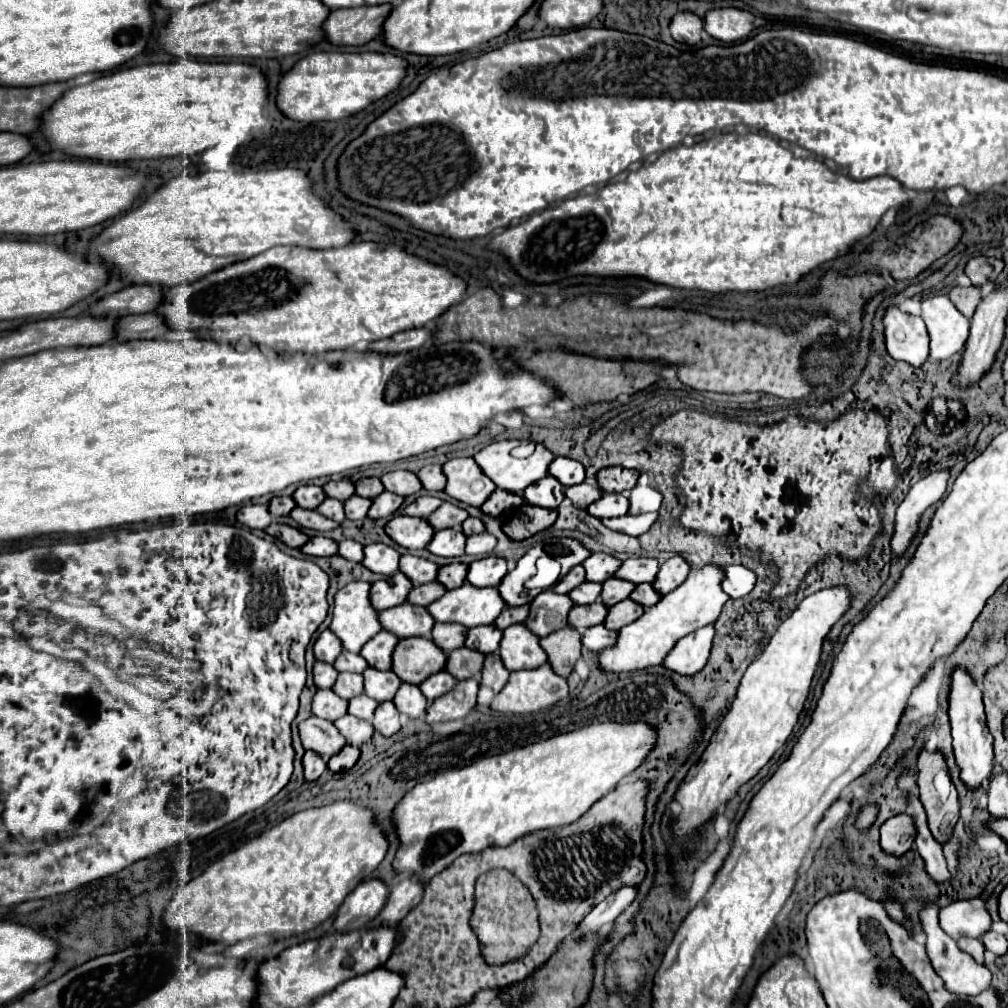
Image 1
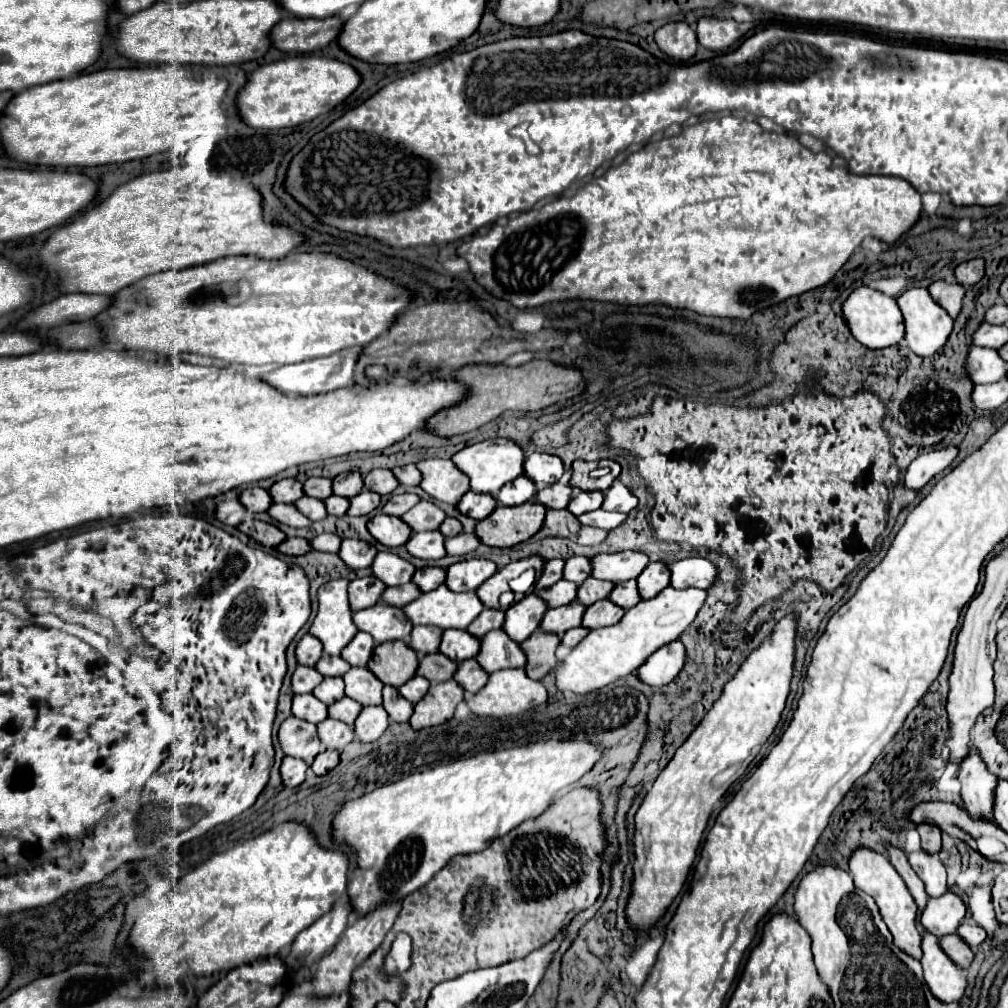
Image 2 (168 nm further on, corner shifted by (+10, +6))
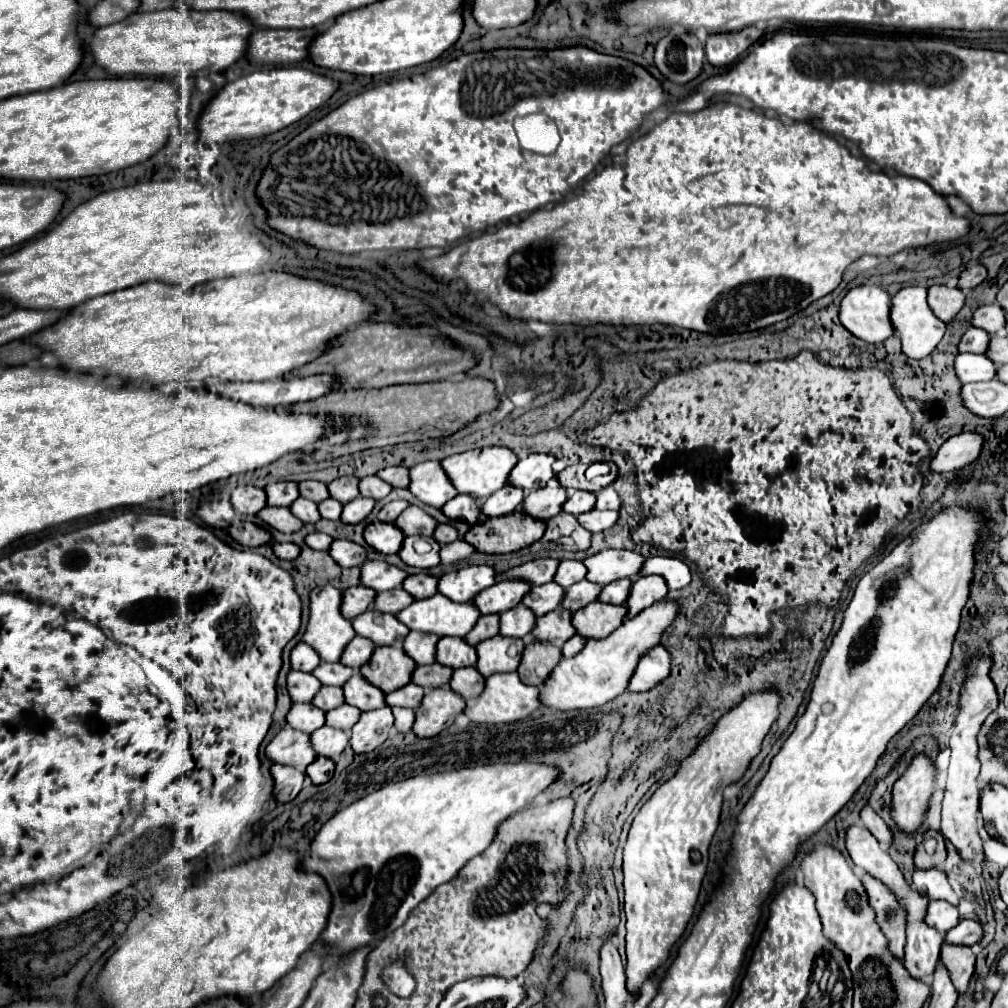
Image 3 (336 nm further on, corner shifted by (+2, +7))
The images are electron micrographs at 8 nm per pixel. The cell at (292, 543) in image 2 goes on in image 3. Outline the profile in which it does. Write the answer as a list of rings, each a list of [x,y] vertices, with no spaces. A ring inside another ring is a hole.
[[[284,542],[284,544],[274,544],[274,554],[278,558],[284,558],[284,560],[296,560],[300,556],[300,546],[292,544],[292,542]]]

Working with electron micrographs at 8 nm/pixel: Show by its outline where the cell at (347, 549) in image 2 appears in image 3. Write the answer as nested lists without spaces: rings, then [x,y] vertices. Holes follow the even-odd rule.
[[[334,540],[332,548],[330,548],[330,554],[344,568],[362,566],[364,562],[368,562],[366,550],[360,544],[354,544],[350,540]]]

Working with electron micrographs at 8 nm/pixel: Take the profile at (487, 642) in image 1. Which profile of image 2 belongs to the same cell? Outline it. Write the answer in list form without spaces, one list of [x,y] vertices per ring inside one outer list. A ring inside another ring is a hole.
[[[448,629],[442,635],[440,653],[444,653],[446,657],[452,657],[452,661],[456,661],[456,663],[474,659],[478,655],[478,649],[480,649],[480,639],[472,637],[468,631]]]

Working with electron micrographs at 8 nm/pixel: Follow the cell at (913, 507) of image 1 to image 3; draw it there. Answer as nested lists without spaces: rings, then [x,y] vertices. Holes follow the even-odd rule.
[[[964,432],[948,438],[930,460],[930,472],[952,472],[976,460],[982,448],[982,436]]]

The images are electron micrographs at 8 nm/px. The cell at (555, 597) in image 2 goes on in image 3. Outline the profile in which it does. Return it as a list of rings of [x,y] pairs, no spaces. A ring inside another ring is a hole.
[[[556,582],[544,584],[544,586],[532,586],[532,590],[524,596],[522,604],[532,608],[532,612],[536,612],[536,616],[544,616],[562,604],[564,594],[566,594],[564,588]]]

